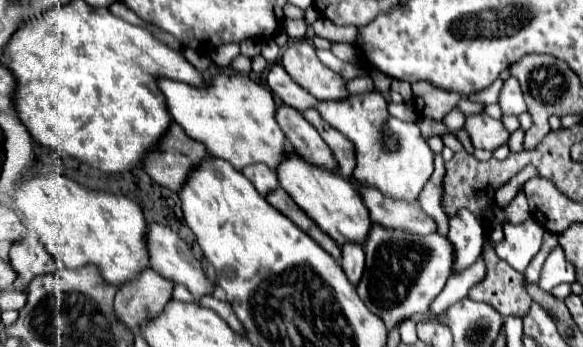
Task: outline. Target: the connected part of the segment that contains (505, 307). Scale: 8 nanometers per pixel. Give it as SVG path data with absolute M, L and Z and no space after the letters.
M487 239L483 251L487 277L469 291L469 297L491 305L493 309L497 309L497 313L501 313L503 319L509 315L525 316L532 299L523 287L523 275L517 273L507 261L499 259Z

